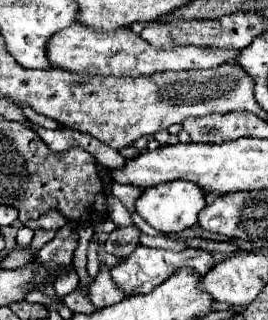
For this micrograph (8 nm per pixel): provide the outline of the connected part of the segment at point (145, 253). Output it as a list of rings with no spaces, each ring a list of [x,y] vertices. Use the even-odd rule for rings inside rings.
[[[138,246],[126,260],[122,260],[118,266],[112,268],[112,278],[114,282],[126,292],[126,294],[146,294],[154,290],[158,284],[168,280],[172,274],[176,274],[180,268],[192,268],[198,276],[204,276],[212,270],[216,264],[216,258],[200,248],[186,248],[182,252],[172,252],[172,250],[162,250],[162,248],[148,248],[148,246]]]

